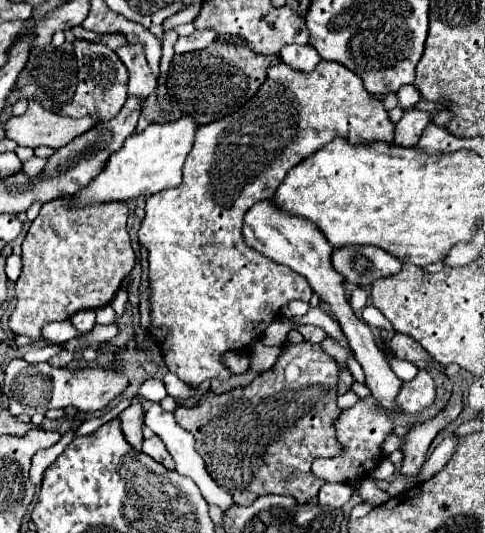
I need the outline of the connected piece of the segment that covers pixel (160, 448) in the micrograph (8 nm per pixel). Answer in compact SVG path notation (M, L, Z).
M153 435L151 439L145 439L141 451L147 453L149 457L153 457L155 461L159 461L161 465L165 465L167 469L175 469L175 461L173 461L173 457L169 455L169 451L165 449L165 445L161 443L161 439L159 439L157 435Z

